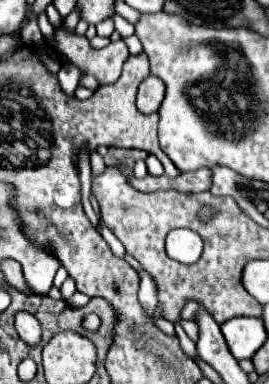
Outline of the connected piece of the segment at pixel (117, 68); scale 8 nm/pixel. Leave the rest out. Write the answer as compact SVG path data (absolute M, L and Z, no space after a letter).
M64 20L54 28L54 50L70 58L76 66L98 78L98 84L112 84L122 72L122 64L128 60L130 52L122 40L110 42L104 50L92 50L86 36L66 30Z

